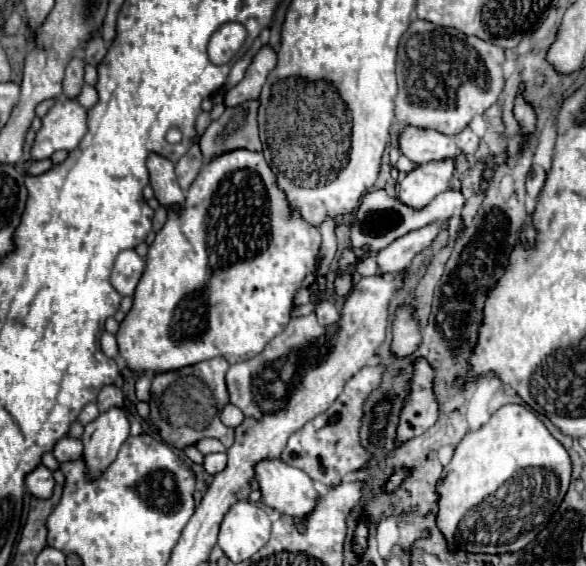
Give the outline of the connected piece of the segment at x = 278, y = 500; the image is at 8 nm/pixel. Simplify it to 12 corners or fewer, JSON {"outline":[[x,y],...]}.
{"outline":[[283,459],[255,465],[263,503],[301,521],[319,493]]}

